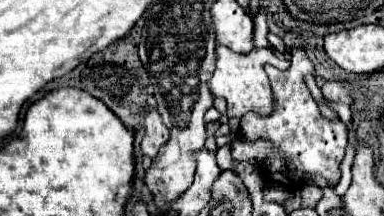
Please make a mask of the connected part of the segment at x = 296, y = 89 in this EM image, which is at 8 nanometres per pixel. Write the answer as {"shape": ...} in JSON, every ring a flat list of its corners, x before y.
{"shape":[[297,47,291,51,291,67,285,71,279,71,273,65,265,65,265,73,271,81,273,91,273,113,263,117,257,113,247,113,241,119,241,137,243,139,271,139,275,143,275,149,265,157,265,169,271,173,287,171,293,177,303,177,307,173,321,173,327,177,329,185,337,185,341,171,339,165,345,157,345,145,347,145,347,127,341,121,329,121,319,113,319,107,315,99,311,97,305,75,315,75,315,67,311,65,311,59,307,57,305,49]]}

